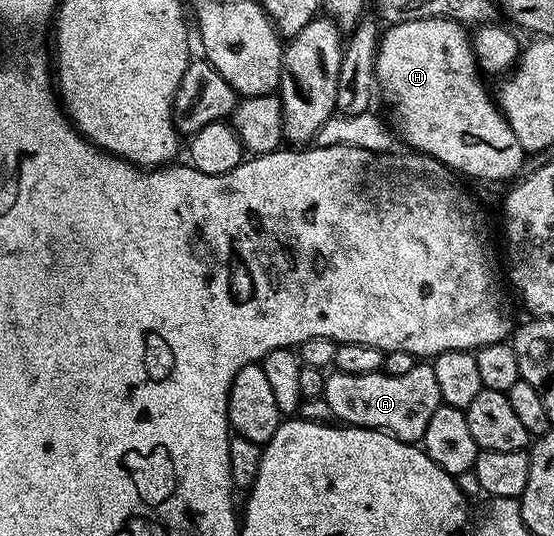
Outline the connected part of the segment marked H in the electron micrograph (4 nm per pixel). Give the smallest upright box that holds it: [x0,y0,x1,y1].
[376,17,526,181]

